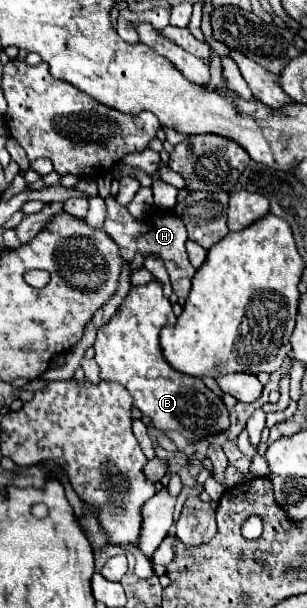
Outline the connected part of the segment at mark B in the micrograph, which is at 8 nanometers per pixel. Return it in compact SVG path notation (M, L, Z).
M151 281L145 287L131 287L119 311L97 331L93 349L99 377L121 383L133 397L133 405L163 433L177 431L195 443L207 435L227 431L231 421L223 399L199 377L179 373L167 365L159 347L159 331L167 323L175 323L175 315L169 299L163 295L161 283Z

